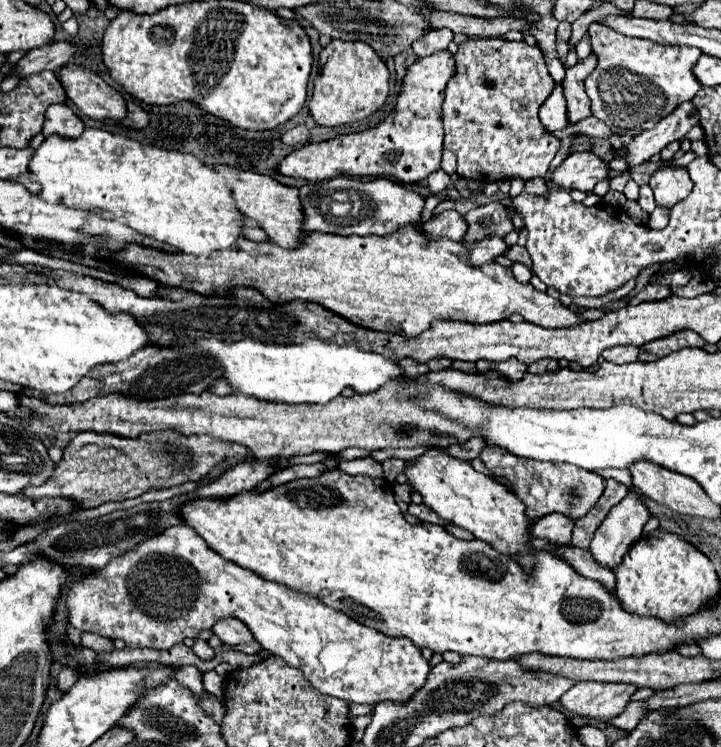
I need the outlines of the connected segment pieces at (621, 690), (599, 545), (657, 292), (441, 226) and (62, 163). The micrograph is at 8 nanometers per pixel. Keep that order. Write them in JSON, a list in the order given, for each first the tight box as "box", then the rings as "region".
[{"box":[560,682,638,720],"region":[[[584,682],[574,684],[562,698],[560,706],[564,706],[568,712],[584,718],[594,720],[610,720],[612,716],[618,716],[626,704],[630,702],[632,694],[638,688],[632,684],[604,684],[604,682]]]},{"box":[590,492,650,570],"region":[[[630,492],[610,510],[606,520],[598,526],[590,542],[592,558],[600,566],[606,566],[610,570],[616,568],[630,546],[640,540],[648,518],[650,514],[642,504],[642,498],[636,492]]]},{"box":[630,284,670,304],"region":[[[648,284],[642,292],[638,292],[630,304],[640,304],[640,302],[650,302],[650,300],[664,300],[666,296],[670,296],[670,288],[660,286],[660,284]]]},{"box":[420,210,466,240],"region":[[[446,210],[446,212],[436,214],[430,220],[422,222],[420,232],[426,234],[430,240],[438,240],[438,238],[462,240],[462,236],[466,232],[466,224],[464,224],[464,218],[456,210]]]},{"box":[30,128,244,254],"region":[[[86,128],[80,140],[60,140],[58,136],[50,136],[30,160],[30,180],[42,186],[40,196],[44,196],[48,204],[64,204],[68,208],[118,220],[158,242],[178,248],[184,254],[210,254],[214,250],[226,250],[240,236],[244,236],[244,214],[238,210],[232,188],[222,174],[196,160],[196,156],[146,146],[122,134]]]}]

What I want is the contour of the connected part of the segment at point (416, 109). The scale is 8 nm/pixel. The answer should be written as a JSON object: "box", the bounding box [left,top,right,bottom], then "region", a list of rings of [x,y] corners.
{"box":[278,28,454,184],"region":[[[440,28],[440,30],[428,32],[428,36],[422,36],[420,40],[416,40],[416,44],[412,44],[412,50],[414,50],[416,56],[420,56],[420,60],[416,60],[408,68],[408,72],[402,80],[402,90],[400,90],[394,112],[390,112],[376,128],[346,134],[346,136],[338,136],[338,138],[318,142],[318,144],[304,144],[304,146],[292,150],[280,162],[278,172],[284,174],[284,176],[304,178],[304,180],[310,180],[310,182],[336,178],[336,176],[360,176],[360,178],[394,178],[402,184],[414,184],[422,178],[428,178],[432,172],[440,170],[442,140],[444,140],[442,100],[444,100],[446,82],[452,78],[452,72],[454,72],[454,56],[446,50],[450,42],[452,42],[452,32],[448,28]]]}

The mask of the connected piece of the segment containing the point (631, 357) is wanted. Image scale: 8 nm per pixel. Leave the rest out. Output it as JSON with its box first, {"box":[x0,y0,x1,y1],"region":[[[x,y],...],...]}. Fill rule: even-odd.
{"box":[602,346,638,364],"region":[[[616,346],[610,350],[602,352],[602,358],[614,364],[624,364],[624,362],[636,362],[638,360],[638,348],[636,346]]]}

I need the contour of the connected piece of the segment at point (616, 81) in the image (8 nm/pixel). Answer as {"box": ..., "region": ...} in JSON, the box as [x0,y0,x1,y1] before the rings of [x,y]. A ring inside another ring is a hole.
{"box":[584,24,702,136],"region":[[[592,24],[588,36],[598,64],[584,80],[586,94],[592,102],[592,114],[606,122],[618,136],[638,136],[640,132],[654,128],[658,120],[668,116],[678,104],[692,100],[700,90],[700,82],[692,76],[692,64],[702,56],[698,48],[628,38],[602,24]]]}

